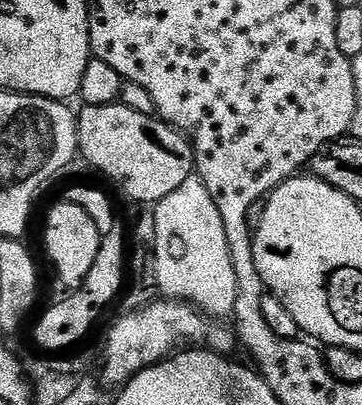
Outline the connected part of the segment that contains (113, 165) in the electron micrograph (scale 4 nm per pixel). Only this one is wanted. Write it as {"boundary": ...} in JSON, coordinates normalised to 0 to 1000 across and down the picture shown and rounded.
{"boundary":[[[334,249],[309,259],[273,264],[229,262],[213,277],[215,296],[215,370],[224,390],[238,390],[282,432],[296,432],[315,452],[337,459],[337,472],[359,491],[373,491],[392,506],[431,506],[464,477],[486,477],[508,447],[539,430],[536,356],[500,323],[448,301],[425,284],[376,279],[376,269],[354,269]]]}

